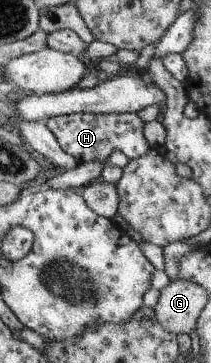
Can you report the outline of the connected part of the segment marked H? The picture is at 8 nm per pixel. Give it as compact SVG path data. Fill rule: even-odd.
M136 113L120 114L69 114L53 116L46 121L46 126L54 135L60 148L78 162L100 160L105 162L111 152L120 151L129 160L144 156L149 149L142 135L144 123Z

